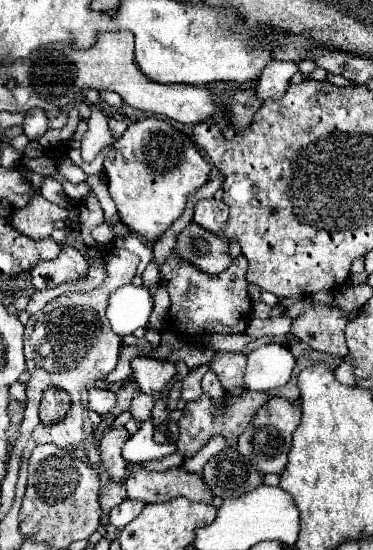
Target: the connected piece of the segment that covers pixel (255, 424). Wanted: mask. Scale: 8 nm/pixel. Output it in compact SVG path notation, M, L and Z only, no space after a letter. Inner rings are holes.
M271 398L269 402L263 404L263 408L259 408L247 430L239 436L237 448L245 458L249 458L255 464L255 468L259 468L259 472L281 474L287 464L291 434L299 426L299 422L301 422L301 410L297 406L293 406L289 400L283 398Z

